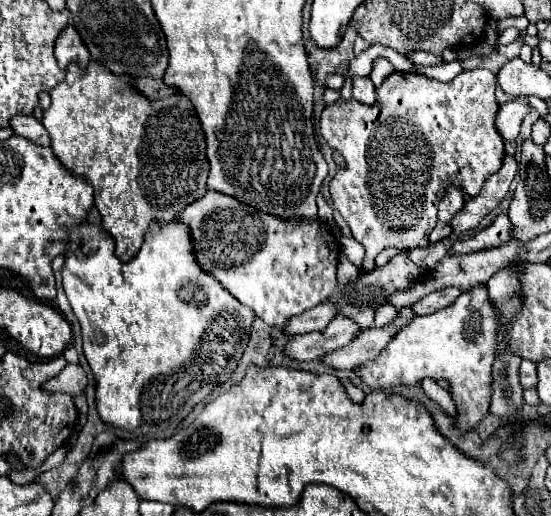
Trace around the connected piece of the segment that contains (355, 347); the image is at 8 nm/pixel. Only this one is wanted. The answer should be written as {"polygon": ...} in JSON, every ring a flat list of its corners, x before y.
{"polygon":[[403,308,401,316,393,324,389,324,385,328,371,326,371,328,363,330,363,332,359,332,359,336,355,336,355,340,351,340,351,344,347,344,335,352,327,352,327,356,323,356,321,360,335,370,353,370,359,364,375,360,375,356,379,356,379,352,395,336,395,332,403,324,407,324,411,318,413,318,411,308]]}

